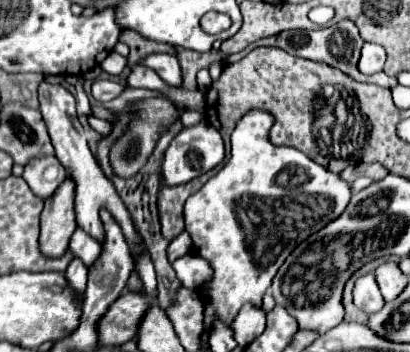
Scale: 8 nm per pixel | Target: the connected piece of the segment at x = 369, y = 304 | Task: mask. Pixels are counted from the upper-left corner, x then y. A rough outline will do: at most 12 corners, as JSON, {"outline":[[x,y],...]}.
{"outline":[[374,273],[356,281],[354,305],[366,313],[384,307]]}

